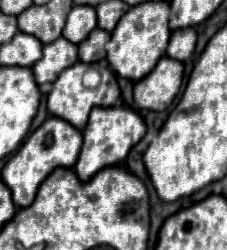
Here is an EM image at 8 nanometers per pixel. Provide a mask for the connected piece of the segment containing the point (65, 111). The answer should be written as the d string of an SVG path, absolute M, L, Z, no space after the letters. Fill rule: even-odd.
M78 61L78 63L74 63L72 67L64 69L64 71L60 73L60 77L54 81L54 87L52 87L50 95L48 95L48 111L50 111L52 117L60 117L60 119L68 121L72 127L76 127L76 129L82 131L84 125L88 123L88 113L90 113L92 107L114 107L114 105L118 103L118 99L120 99L120 87L118 87L118 83L116 83L116 75L114 75L108 67L102 67L102 65L98 65L98 63L86 65L86 63ZM92 67L100 71L102 81L100 81L100 85L98 85L96 89L86 89L86 87L82 85L82 75L84 75L88 69L92 69Z

